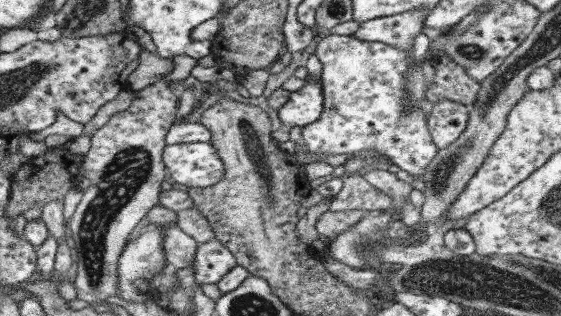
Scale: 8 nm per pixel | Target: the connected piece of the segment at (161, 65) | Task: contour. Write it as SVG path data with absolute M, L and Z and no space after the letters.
M142 49L139 54L139 65L128 77L128 88L134 92L142 90L156 81L162 76L173 70L172 59L162 58L156 53L149 53L146 49Z

